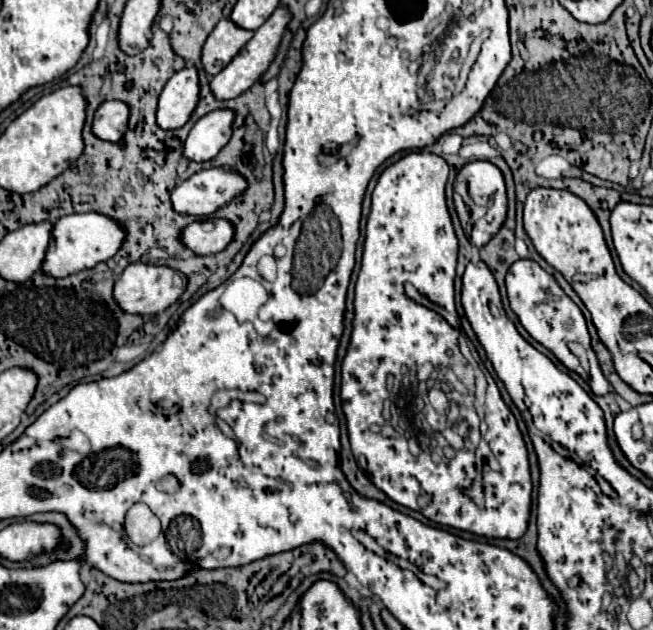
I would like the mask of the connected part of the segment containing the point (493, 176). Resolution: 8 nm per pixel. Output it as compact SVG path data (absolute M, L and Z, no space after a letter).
M475 160L475 162L469 162L461 168L459 176L457 176L457 182L465 182L467 188L469 188L469 196L471 196L471 202L475 202L477 206L485 208L485 214L473 222L471 226L471 234L469 234L469 240L473 246L485 246L501 228L501 224L505 222L505 214L507 214L507 196L505 196L505 180L503 180L503 174L501 170L491 164L491 162L485 162L485 160Z

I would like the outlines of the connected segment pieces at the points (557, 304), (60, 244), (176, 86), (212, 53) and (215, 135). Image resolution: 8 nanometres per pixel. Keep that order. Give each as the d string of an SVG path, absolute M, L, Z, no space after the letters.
M517 260L507 272L507 296L509 296L511 310L517 314L519 322L531 334L531 338L535 338L539 344L543 344L549 352L553 352L557 356L557 360L561 364L565 364L569 370L573 370L577 374L589 374L589 384L591 384L591 388L595 392L603 390L603 376L597 376L597 380L593 380L591 370L585 372L581 368L579 360L567 348L567 342L579 342L579 344L583 344L587 348L587 354L593 358L593 352L591 352L591 346L589 346L589 332L587 332L583 312L559 288L559 284L555 282L555 278L551 274L547 274L533 260Z
M87 212L87 214L63 216L51 228L51 242L49 242L41 272L51 278L65 278L79 270L93 268L95 264L109 260L119 250L123 238L125 238L125 232L121 230L121 226L103 214Z
M191 66L175 72L159 94L157 124L163 130L181 128L195 110L197 100L199 100L197 70Z
M229 18L221 20L213 28L213 32L209 34L203 46L201 64L203 64L205 74L209 78L219 74L251 38L253 38L253 32L235 26Z
M215 110L197 120L185 140L183 158L189 162L207 162L215 158L231 138L231 124L231 110Z

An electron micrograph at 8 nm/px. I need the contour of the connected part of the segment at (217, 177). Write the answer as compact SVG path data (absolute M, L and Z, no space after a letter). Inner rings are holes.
M209 168L179 182L171 192L171 204L183 216L211 216L247 188L241 174L225 168Z

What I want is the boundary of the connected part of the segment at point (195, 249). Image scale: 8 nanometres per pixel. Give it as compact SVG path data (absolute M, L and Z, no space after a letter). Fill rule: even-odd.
M221 218L191 222L183 228L181 242L187 250L199 256L221 252L233 238L233 224Z

